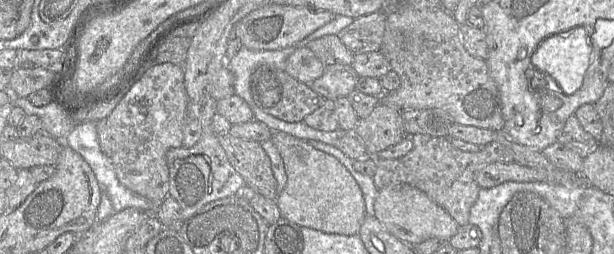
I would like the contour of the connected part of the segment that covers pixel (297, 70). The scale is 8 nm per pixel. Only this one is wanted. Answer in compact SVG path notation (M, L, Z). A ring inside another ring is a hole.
M308 47L296 49L286 60L285 71L308 85L324 73L325 64Z

